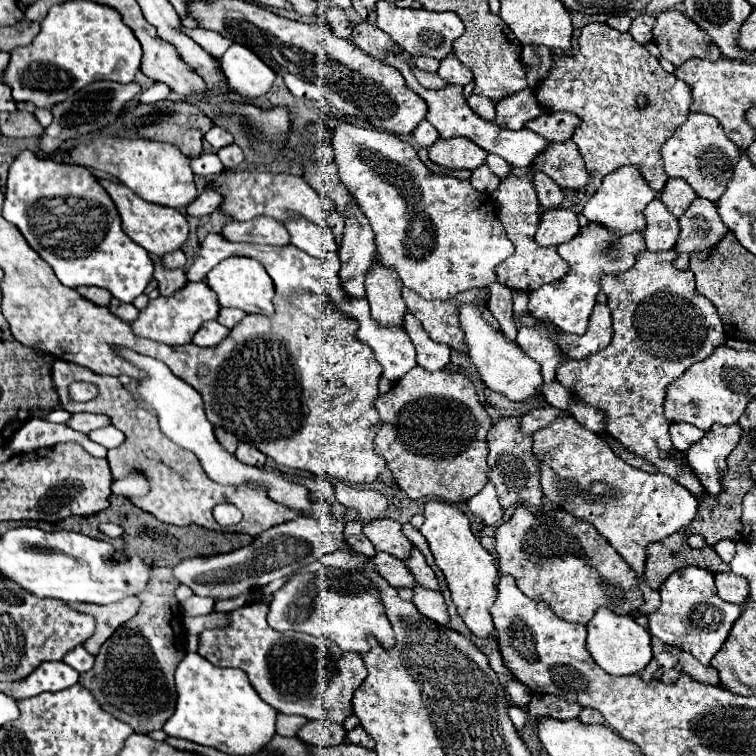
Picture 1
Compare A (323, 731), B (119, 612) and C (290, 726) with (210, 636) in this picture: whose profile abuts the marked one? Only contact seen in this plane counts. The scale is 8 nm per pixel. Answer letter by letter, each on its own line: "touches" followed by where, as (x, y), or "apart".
A: touches (326, 720)
B: apart
C: touches (295, 714)

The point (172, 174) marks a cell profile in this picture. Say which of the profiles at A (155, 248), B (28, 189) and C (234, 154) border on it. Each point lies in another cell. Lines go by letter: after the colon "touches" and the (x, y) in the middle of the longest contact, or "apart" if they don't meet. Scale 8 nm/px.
A: touches (142, 197)
B: touches (76, 164)
C: apart

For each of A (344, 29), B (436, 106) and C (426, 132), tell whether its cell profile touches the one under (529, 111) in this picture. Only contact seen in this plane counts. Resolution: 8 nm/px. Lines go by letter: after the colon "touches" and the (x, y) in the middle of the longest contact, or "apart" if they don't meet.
A: apart
B: touches (506, 129)
C: apart

